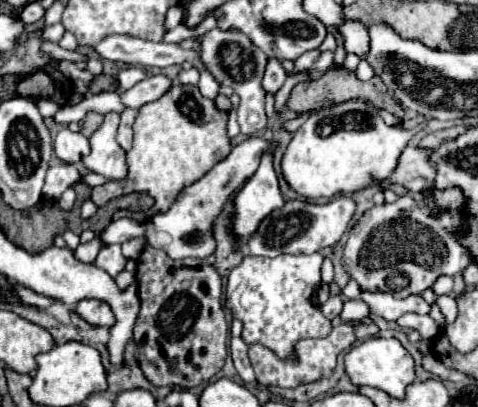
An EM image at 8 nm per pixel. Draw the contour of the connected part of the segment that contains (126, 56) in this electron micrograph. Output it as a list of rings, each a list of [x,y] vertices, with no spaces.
[[[107,35],[97,45],[93,45],[99,59],[121,61],[127,65],[143,67],[169,67],[181,65],[183,61],[193,61],[197,69],[205,69],[195,51],[185,51],[173,43],[149,43],[143,39],[129,39],[125,35]]]

